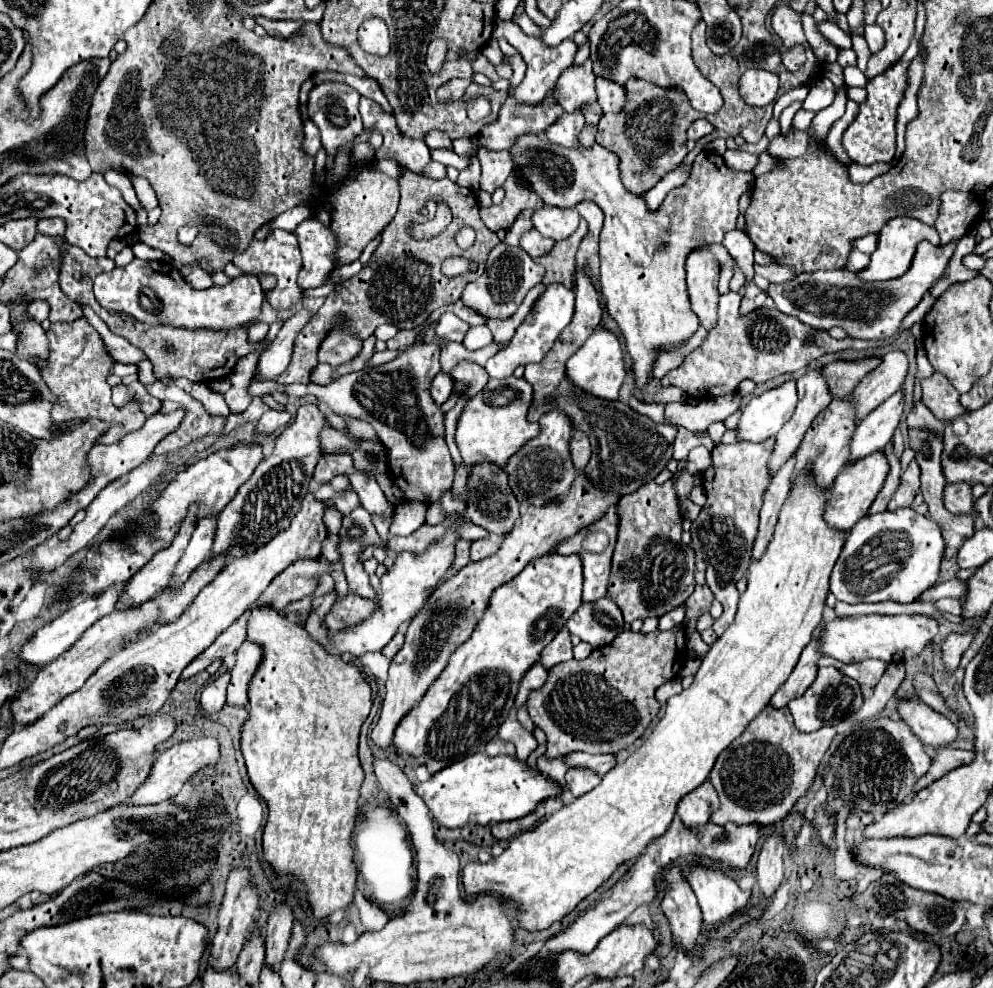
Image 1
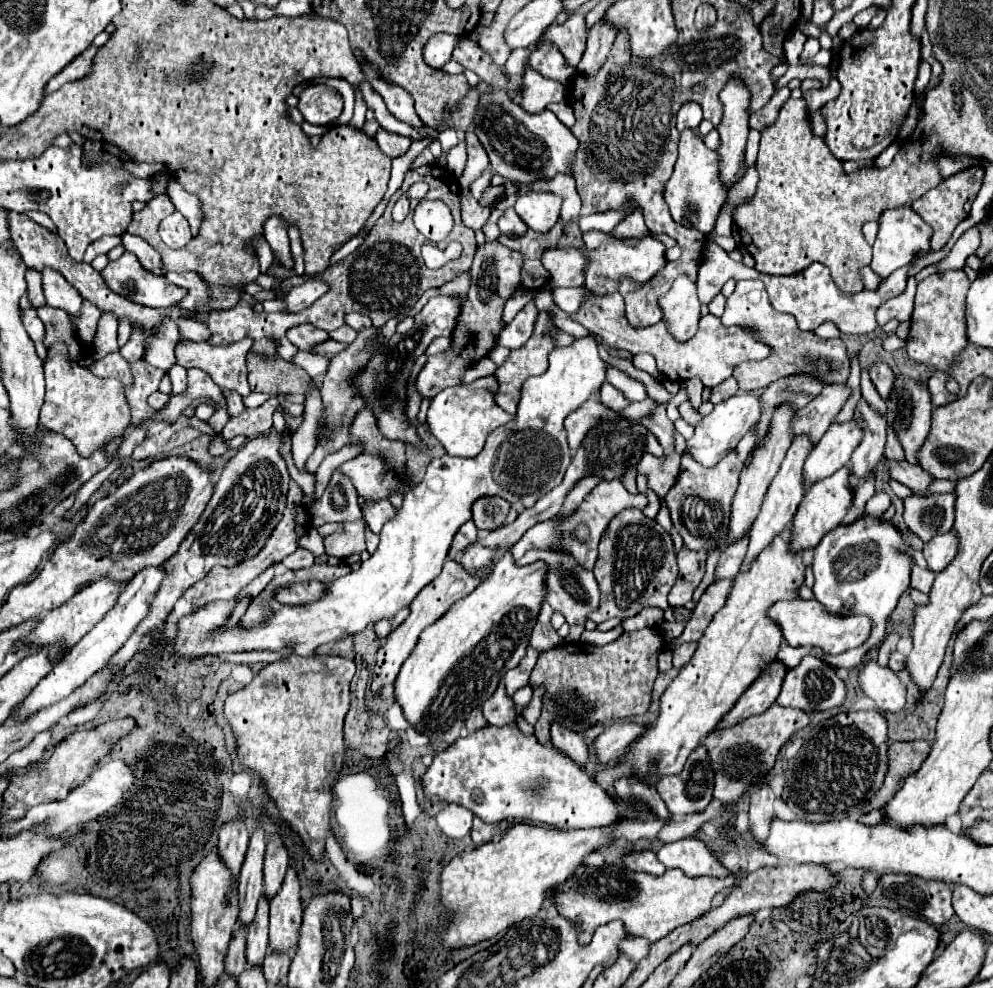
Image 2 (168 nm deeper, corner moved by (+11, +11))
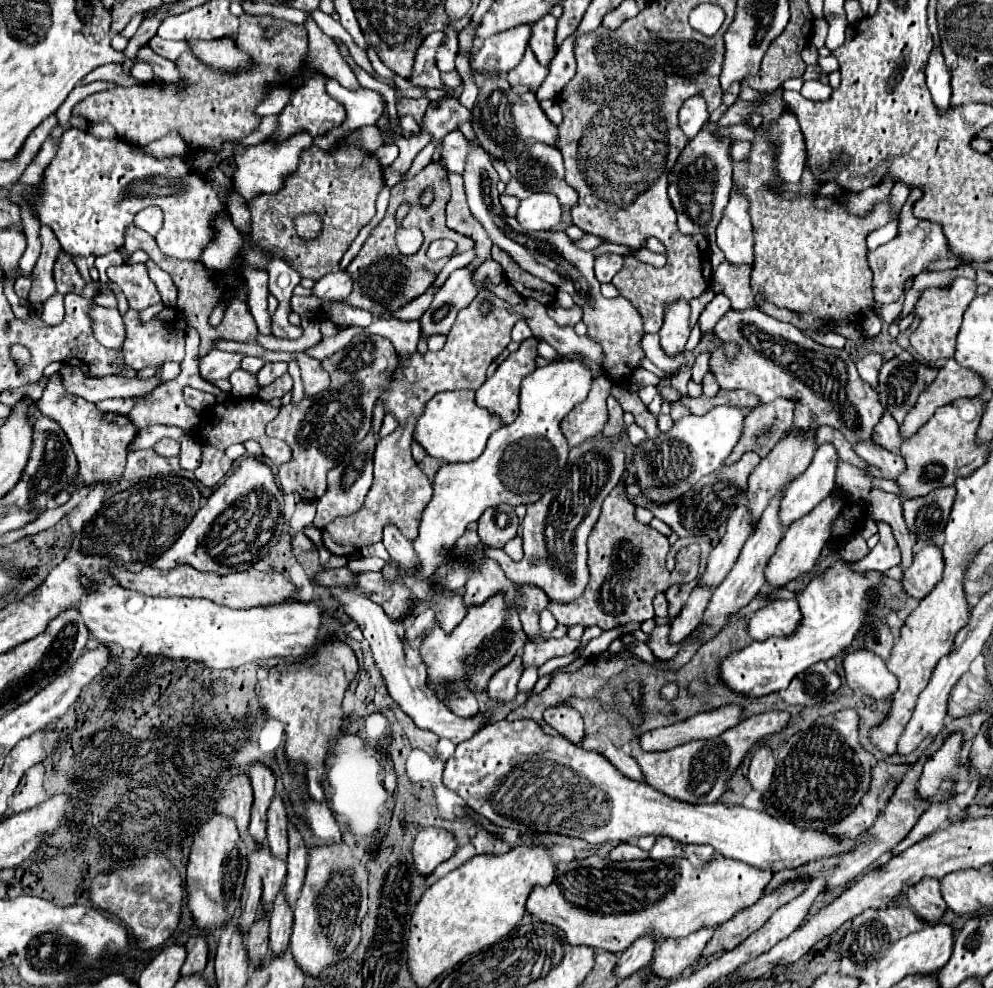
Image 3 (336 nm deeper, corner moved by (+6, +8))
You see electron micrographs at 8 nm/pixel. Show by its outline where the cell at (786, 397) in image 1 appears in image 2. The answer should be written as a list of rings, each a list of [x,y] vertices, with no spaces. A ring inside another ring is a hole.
[[[738,393],[722,403],[718,403],[714,407],[714,411],[710,415],[704,415],[696,427],[694,427],[694,437],[686,441],[686,453],[698,461],[704,467],[712,467],[716,465],[724,455],[728,455],[738,441],[750,431],[750,427],[756,425],[760,417],[760,397],[756,393]]]

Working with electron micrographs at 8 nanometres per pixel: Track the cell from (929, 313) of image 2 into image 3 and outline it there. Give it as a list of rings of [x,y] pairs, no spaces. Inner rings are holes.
[[[955,278],[947,288],[927,288],[921,292],[919,302],[915,304],[915,314],[919,316],[919,326],[911,334],[911,348],[927,362],[937,362],[953,358],[955,338],[961,326],[961,318],[969,302],[975,298],[977,282],[969,278]]]

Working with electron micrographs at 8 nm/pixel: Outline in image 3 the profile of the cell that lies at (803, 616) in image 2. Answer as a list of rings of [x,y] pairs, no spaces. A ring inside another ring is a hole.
[[[773,600],[749,618],[749,634],[755,640],[767,640],[771,636],[789,636],[793,628],[797,628],[797,622],[801,622],[801,610],[797,608],[797,600]]]

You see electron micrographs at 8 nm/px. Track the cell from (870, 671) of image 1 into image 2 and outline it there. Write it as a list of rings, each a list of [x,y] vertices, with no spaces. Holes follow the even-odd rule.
[[[862,517],[848,527],[838,525],[836,529],[832,529],[832,533],[826,533],[814,549],[814,599],[830,615],[866,615],[872,621],[870,637],[864,645],[848,649],[842,655],[828,655],[812,646],[790,647],[788,643],[780,643],[776,661],[780,661],[786,669],[794,669],[804,655],[812,655],[822,659],[830,667],[858,667],[864,661],[864,655],[884,641],[886,619],[894,611],[900,595],[910,587],[910,569],[914,561],[908,555],[900,553],[896,547],[906,547],[906,541],[894,525],[880,523],[880,519]]]

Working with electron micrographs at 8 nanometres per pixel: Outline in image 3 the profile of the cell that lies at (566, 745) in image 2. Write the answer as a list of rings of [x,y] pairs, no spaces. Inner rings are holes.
[[[569,704],[553,706],[553,708],[547,708],[543,716],[545,716],[545,722],[551,728],[555,728],[561,736],[571,740],[575,746],[581,746],[581,740],[585,736],[583,718],[573,706],[569,706]]]

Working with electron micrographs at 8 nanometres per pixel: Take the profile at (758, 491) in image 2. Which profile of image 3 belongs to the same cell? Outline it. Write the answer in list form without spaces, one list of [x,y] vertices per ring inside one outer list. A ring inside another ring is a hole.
[[[741,506],[733,510],[733,514],[727,520],[727,532],[721,538],[721,542],[715,546],[715,550],[709,554],[707,570],[701,574],[699,584],[707,584],[707,586],[721,584],[729,574],[729,570],[733,568],[745,540],[753,534],[753,530],[755,524],[753,520],[749,520],[749,508]]]

